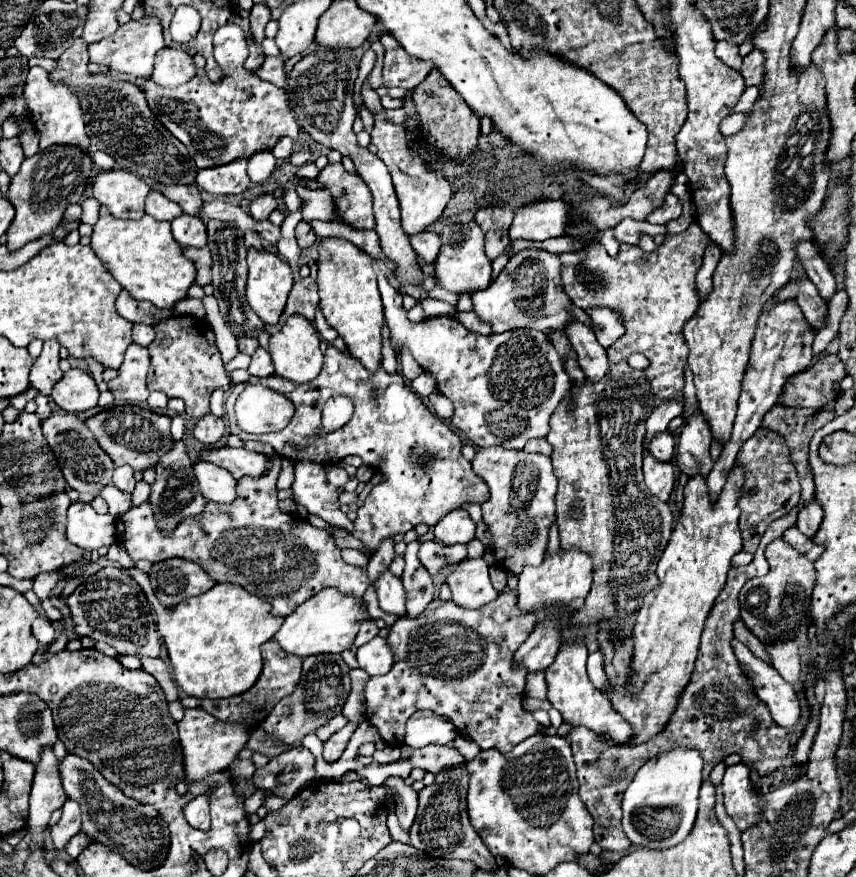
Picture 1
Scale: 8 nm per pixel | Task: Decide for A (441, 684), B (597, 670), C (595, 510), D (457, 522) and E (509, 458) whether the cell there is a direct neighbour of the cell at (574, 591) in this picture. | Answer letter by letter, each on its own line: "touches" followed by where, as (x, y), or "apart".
A: touches (522, 610)
B: apart
C: touches (592, 570)
D: apart
E: touches (533, 565)

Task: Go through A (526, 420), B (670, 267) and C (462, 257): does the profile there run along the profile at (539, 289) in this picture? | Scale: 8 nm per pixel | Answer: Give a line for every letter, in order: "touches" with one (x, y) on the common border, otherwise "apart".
A: touches (518, 328)
B: touches (560, 282)
C: touches (483, 289)

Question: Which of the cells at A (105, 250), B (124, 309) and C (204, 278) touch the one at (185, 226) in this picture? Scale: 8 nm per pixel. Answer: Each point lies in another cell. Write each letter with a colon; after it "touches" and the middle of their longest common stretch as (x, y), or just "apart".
A: touches (174, 237)
B: apart
C: touches (194, 247)

